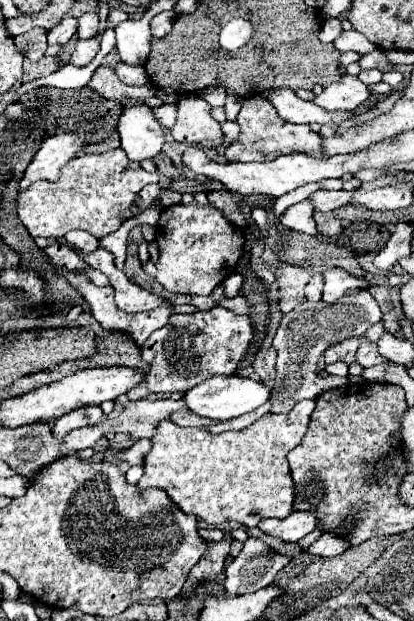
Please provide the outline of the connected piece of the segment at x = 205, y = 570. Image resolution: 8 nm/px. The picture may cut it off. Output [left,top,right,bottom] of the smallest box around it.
[181,530,233,596]

